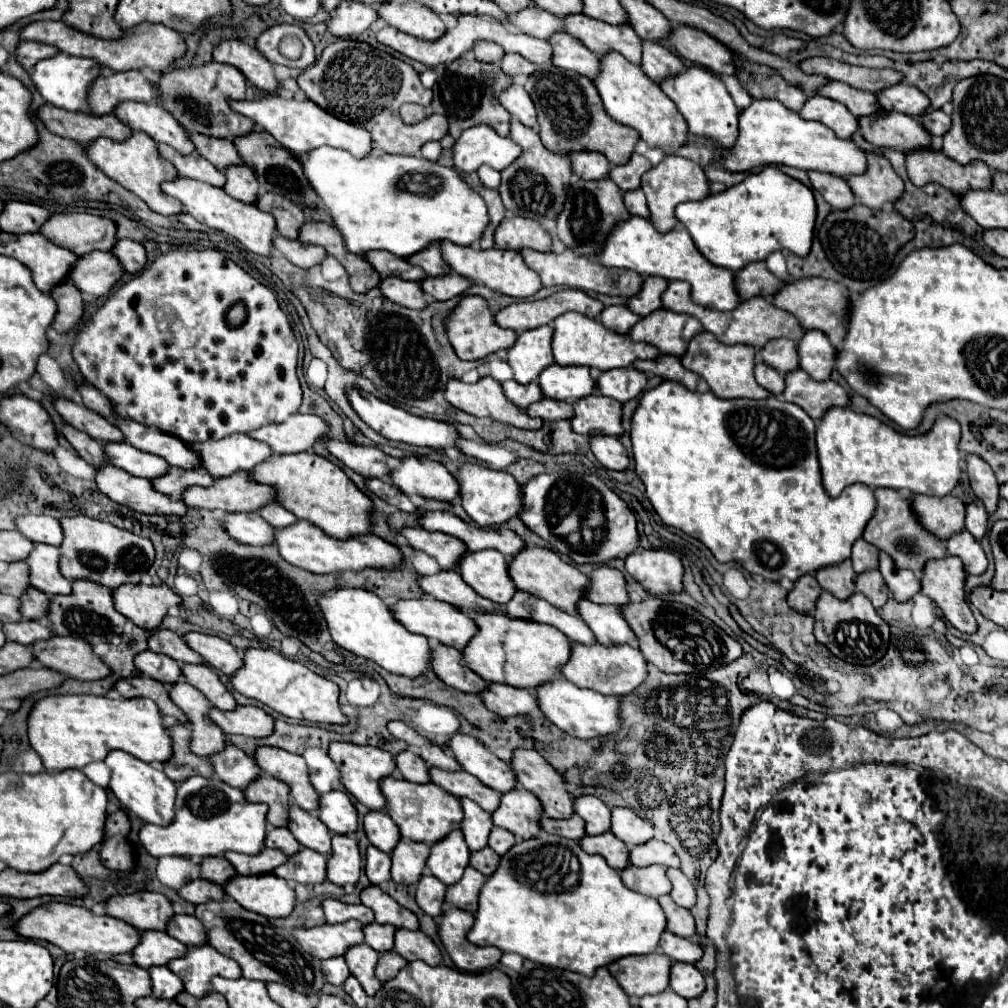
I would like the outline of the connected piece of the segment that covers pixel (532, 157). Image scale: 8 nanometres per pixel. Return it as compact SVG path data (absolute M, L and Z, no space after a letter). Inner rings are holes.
M511 120L511 138L523 148L523 154L509 168L501 170L499 194L503 198L505 210L513 216L525 216L537 222L555 220L565 204L565 188L569 188L573 174L567 156L549 152L541 144L539 134L523 126L519 120Z

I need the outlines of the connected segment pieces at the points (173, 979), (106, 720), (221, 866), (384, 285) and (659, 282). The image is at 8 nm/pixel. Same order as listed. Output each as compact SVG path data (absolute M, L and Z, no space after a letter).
M153 966L153 968L149 968L149 974L151 974L151 982L153 982L153 994L157 998L173 1000L179 992L185 990L183 982L167 966Z
M47 696L39 700L29 716L29 742L41 756L47 772L59 772L69 768L83 768L95 760L105 760L111 750L123 750L143 762L165 762L173 756L169 730L163 726L157 704L149 698L111 700L107 696Z
M205 858L201 864L201 876L209 882L215 882L219 886L223 886L225 882L229 882L235 876L235 868L223 858Z
M385 278L381 280L379 284L379 290L389 298L393 300L395 304L401 304L405 308L415 308L415 310L423 310L427 308L427 300L425 300L425 294L423 294L423 288L419 282L409 282L409 280L403 280L403 278Z
M647 276L643 290L627 300L627 306L639 314L639 316L647 316L651 312L655 312L657 308L661 308L661 292L665 292L665 284L669 284L669 280L659 278L659 276Z

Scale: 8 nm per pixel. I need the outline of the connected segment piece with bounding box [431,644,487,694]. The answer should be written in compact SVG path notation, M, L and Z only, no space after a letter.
M437 644L435 648L431 648L431 668L439 680L461 692L479 694L487 686L483 678L461 664L461 652L445 644Z

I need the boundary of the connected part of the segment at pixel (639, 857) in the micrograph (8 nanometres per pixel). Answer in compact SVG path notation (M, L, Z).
M651 840L631 850L631 864L639 868L653 866L653 864L661 864L665 868L679 868L679 858L669 844L661 840Z

